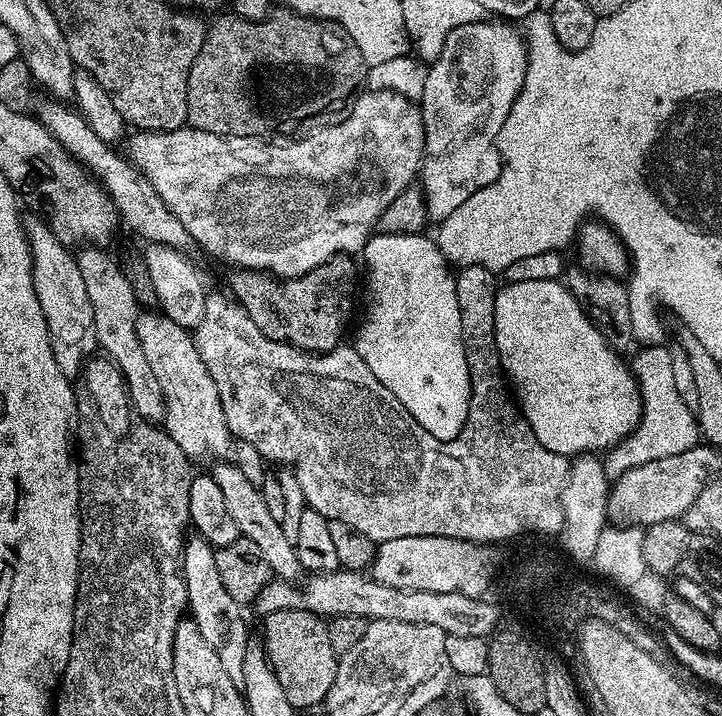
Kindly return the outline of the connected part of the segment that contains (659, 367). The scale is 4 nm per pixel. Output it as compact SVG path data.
M641 347L631 357L630 367L639 389L640 422L632 429L631 443L640 444L641 461L668 458L671 455L682 454L698 444L698 425L693 409L688 408L682 400L674 382L671 354L667 347Z

